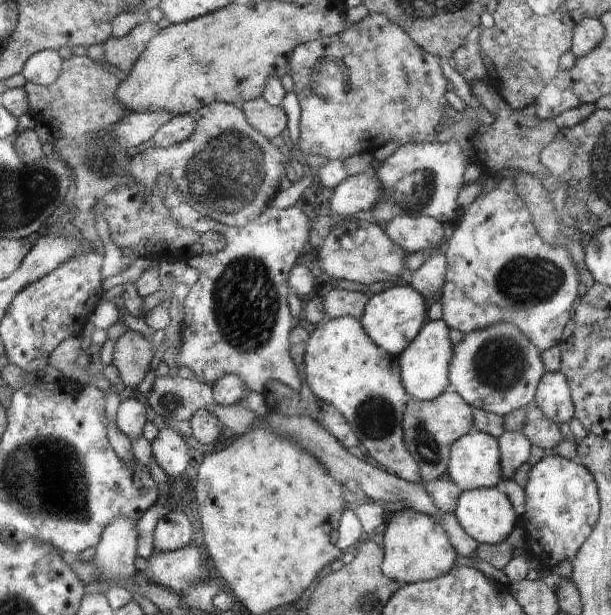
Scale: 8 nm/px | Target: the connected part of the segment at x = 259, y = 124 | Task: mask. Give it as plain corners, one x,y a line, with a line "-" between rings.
263,95
243,103
241,108
247,115
249,125
270,140
277,140
277,135
281,135
287,127
287,117
283,108
271,107

